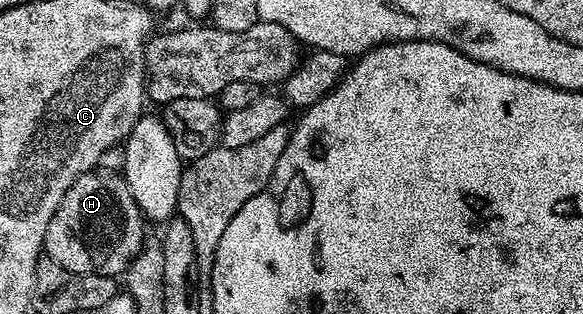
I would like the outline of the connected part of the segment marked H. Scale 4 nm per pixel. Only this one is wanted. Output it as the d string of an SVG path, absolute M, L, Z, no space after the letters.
M99 169L86 171L72 181L52 221L48 221L44 254L74 275L118 277L140 253L148 238L146 226L147 220L136 205L136 197L132 197L132 189L128 189L121 174Z

